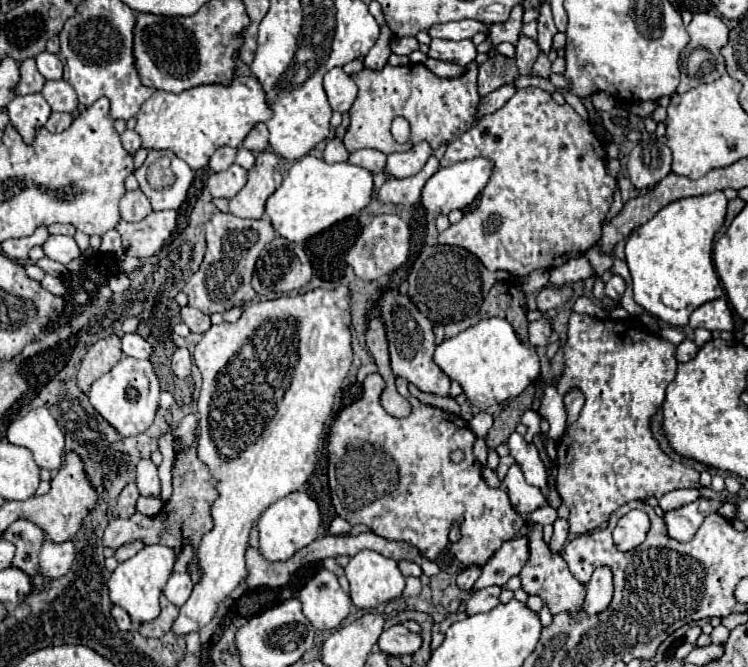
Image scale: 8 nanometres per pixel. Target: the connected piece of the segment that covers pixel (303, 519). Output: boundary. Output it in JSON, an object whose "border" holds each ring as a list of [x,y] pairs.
{"border":[[[303,491],[289,493],[287,497],[275,501],[259,519],[259,551],[269,561],[287,561],[297,549],[313,543],[319,535],[321,527],[321,511],[313,497]]]}

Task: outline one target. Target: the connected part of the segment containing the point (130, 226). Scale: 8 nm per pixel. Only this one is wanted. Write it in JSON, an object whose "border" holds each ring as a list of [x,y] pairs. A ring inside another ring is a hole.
{"border":[[[177,211],[151,213],[139,223],[121,221],[115,229],[121,233],[127,255],[145,259],[161,249],[177,227]]]}

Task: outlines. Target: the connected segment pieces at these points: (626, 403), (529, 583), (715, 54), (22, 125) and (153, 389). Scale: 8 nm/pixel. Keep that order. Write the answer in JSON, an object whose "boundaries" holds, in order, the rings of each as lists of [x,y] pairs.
{"boundaries":[[[[573,313],[569,319],[569,339],[565,349],[565,371],[559,381],[559,387],[577,387],[585,395],[585,405],[579,413],[579,419],[567,427],[565,435],[557,445],[557,491],[571,509],[569,531],[575,535],[589,533],[603,525],[613,511],[623,503],[647,497],[661,497],[663,493],[675,489],[697,489],[699,473],[691,467],[685,467],[669,459],[659,443],[649,431],[651,415],[665,401],[665,389],[673,381],[677,371],[675,345],[643,329],[637,319],[625,321],[601,321],[591,315]]],[[[527,523],[527,525],[523,525],[523,529],[513,539],[519,539],[519,537],[527,537],[527,545],[529,545],[529,559],[525,561],[525,565],[523,565],[521,573],[519,573],[521,589],[525,593],[529,593],[529,595],[541,597],[543,605],[549,607],[551,615],[557,615],[557,613],[575,615],[583,605],[585,587],[571,575],[571,571],[569,571],[567,563],[563,561],[563,557],[559,553],[553,553],[549,545],[541,545],[533,553],[533,537],[543,537],[543,527],[539,523]]],[[[695,13],[693,21],[687,25],[687,33],[691,41],[681,51],[681,83],[677,87],[677,93],[685,93],[701,83],[711,83],[725,73],[725,59],[721,55],[721,47],[727,41],[729,29],[721,21],[721,17],[711,15],[711,13]]],[[[41,93],[17,95],[9,105],[9,119],[17,125],[17,131],[25,137],[25,141],[33,141],[33,133],[37,127],[43,127],[51,115],[49,103]]],[[[123,357],[109,373],[101,375],[89,391],[91,405],[109,421],[117,433],[123,437],[131,437],[137,433],[143,433],[155,417],[155,411],[159,407],[159,379],[153,371],[151,361],[141,361],[135,357]]]]}

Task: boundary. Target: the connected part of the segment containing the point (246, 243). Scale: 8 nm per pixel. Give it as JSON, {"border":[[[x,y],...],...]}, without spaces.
{"border":[[[215,213],[207,223],[207,253],[197,273],[185,283],[183,293],[189,297],[189,305],[201,309],[207,315],[225,313],[231,307],[249,303],[257,293],[251,287],[251,277],[261,249],[275,237],[269,219],[239,219],[231,213]]]}

